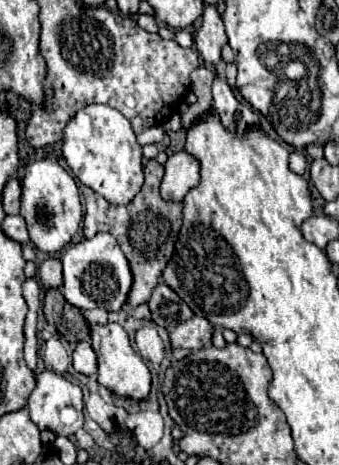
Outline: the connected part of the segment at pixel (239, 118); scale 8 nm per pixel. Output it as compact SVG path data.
M215 76L215 80L213 80L213 104L211 106L219 114L223 126L227 126L229 130L235 130L239 134L245 130L245 126L259 124L253 110L235 98L235 94L225 78Z

